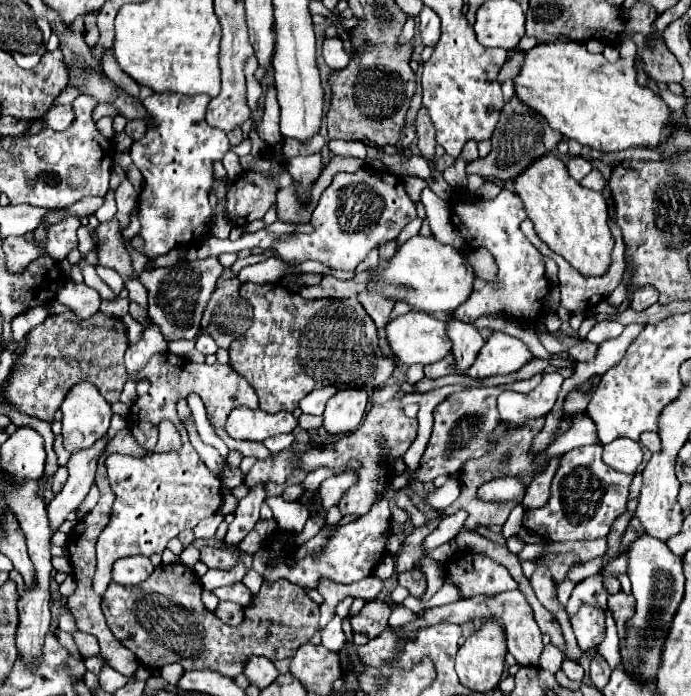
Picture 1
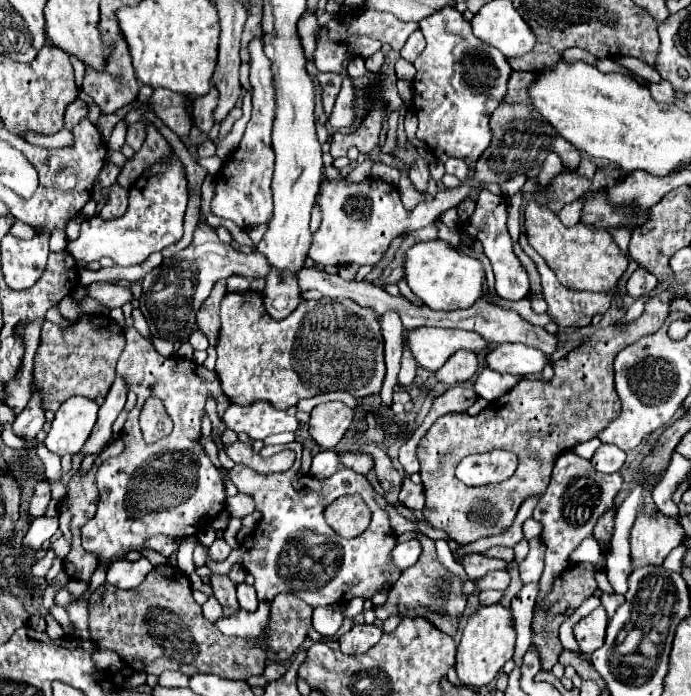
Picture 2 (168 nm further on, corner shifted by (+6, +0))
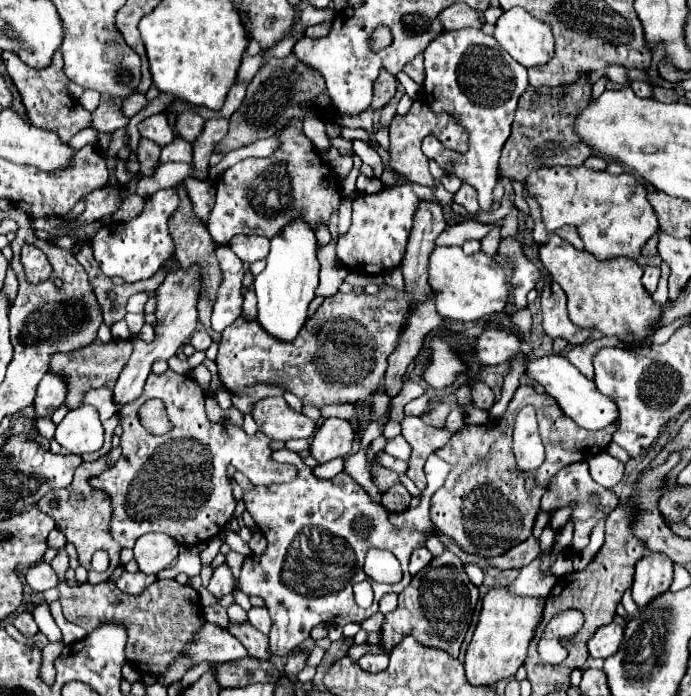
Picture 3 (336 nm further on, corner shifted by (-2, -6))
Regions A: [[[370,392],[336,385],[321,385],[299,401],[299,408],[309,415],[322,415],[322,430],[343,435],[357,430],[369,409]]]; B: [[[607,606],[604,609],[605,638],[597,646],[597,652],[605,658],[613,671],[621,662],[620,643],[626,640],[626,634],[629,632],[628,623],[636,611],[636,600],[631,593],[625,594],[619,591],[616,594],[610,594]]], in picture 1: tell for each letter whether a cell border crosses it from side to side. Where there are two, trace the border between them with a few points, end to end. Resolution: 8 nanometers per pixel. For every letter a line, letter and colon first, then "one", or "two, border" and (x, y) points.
A: two, border (339, 386), (337, 391), (325, 403), (322, 415)
B: two, border (608, 607), (616, 623), (615, 627), (620, 642)

